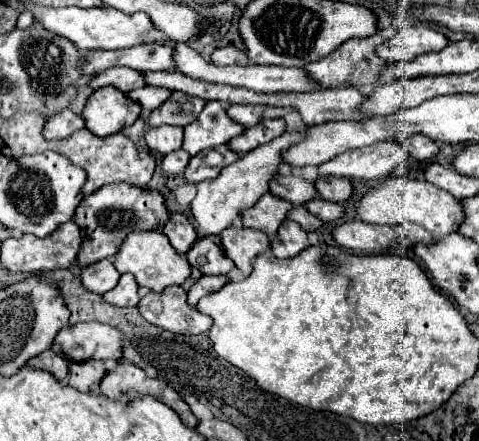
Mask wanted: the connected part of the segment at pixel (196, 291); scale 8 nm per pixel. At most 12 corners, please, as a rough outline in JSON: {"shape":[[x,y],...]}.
{"shape":[[203,275],[191,287],[191,307],[201,297],[219,291],[229,279],[225,275]]}

